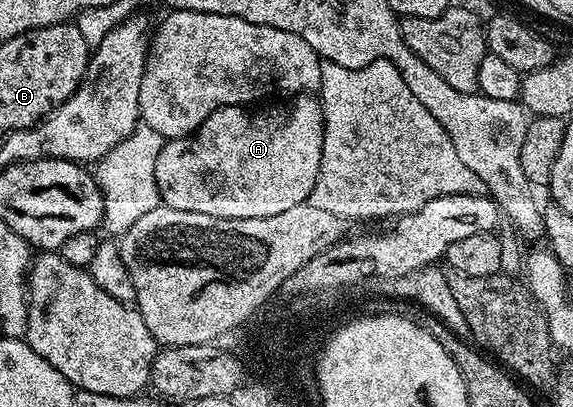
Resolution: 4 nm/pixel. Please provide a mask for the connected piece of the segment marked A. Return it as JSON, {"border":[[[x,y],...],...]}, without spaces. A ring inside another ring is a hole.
{"border":[[[300,93],[286,100],[288,103],[283,103],[280,107],[271,107],[268,111],[255,111],[259,109],[248,109],[246,106],[241,107],[222,107],[213,113],[209,113],[209,117],[205,117],[205,121],[195,130],[194,135],[186,135],[183,139],[168,139],[163,144],[161,153],[157,153],[157,189],[162,206],[172,207],[173,209],[185,209],[189,213],[209,213],[209,217],[221,217],[222,219],[252,219],[253,217],[273,217],[273,213],[285,213],[285,209],[293,209],[293,205],[301,205],[308,202],[311,197],[311,190],[317,181],[317,173],[321,169],[321,153],[323,152],[323,142],[325,141],[325,117],[323,116],[322,102],[314,94]]]}

